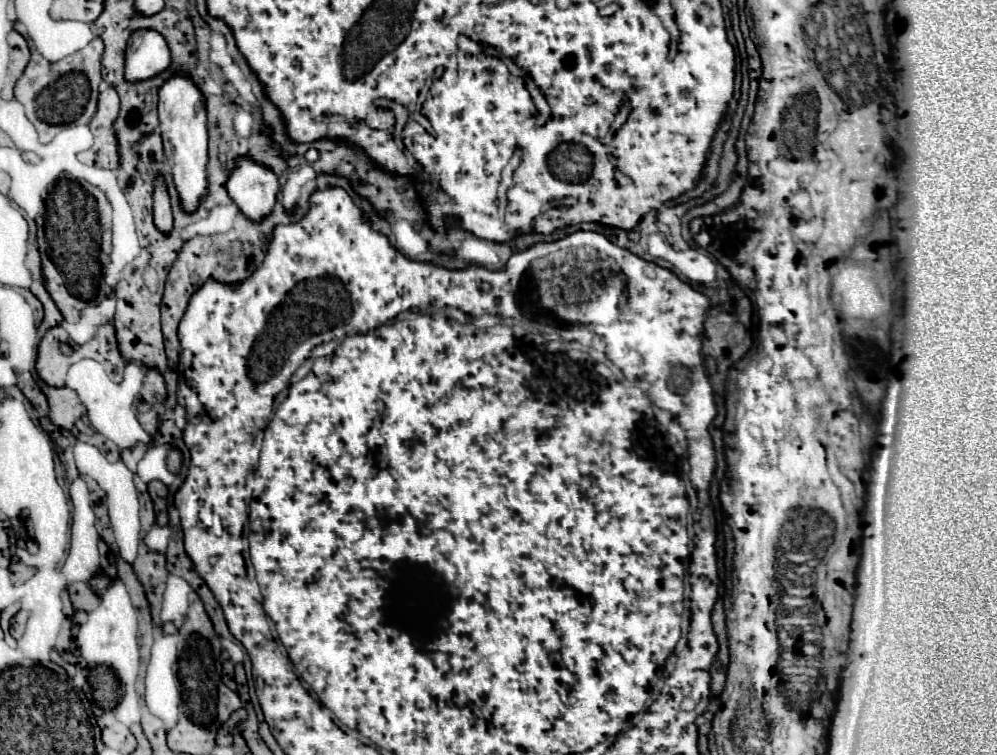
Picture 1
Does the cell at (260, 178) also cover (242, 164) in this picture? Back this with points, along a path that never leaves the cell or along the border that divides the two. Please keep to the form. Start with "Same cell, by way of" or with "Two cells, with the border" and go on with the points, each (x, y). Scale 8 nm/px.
Same cell, by way of (251, 172)

